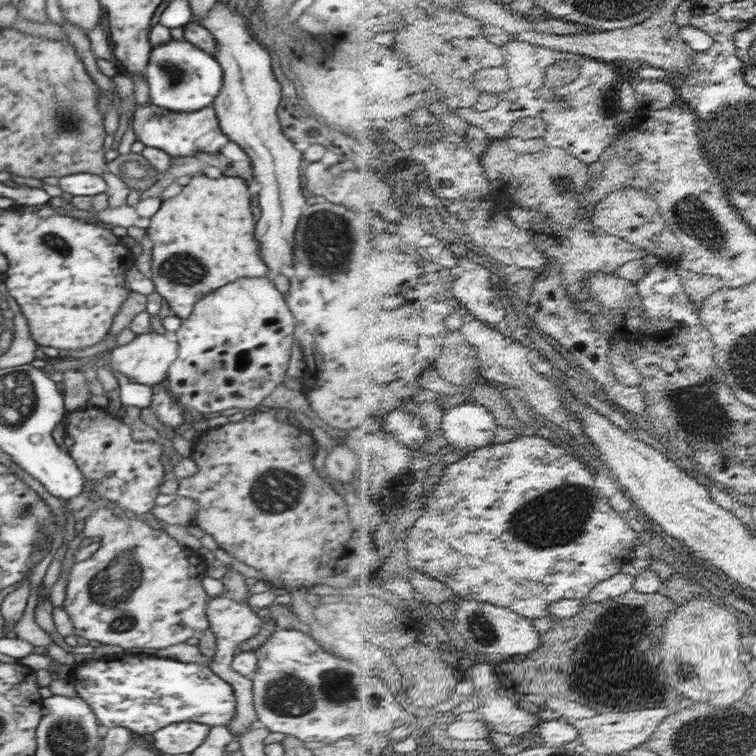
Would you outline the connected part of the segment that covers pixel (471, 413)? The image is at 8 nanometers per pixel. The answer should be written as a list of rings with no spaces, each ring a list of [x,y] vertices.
[[[472,400],[447,410],[443,430],[450,444],[446,449],[470,450],[494,443],[498,431],[496,416]]]

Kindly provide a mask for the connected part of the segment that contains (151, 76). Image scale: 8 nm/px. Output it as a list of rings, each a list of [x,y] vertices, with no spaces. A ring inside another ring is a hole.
[[[173,38],[151,50],[143,76],[150,87],[150,103],[174,112],[194,112],[212,106],[223,86],[222,67],[214,55],[188,40]]]

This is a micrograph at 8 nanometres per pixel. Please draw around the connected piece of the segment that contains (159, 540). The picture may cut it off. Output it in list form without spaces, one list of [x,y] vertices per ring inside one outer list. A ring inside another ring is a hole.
[[[101,507],[84,520],[85,527],[81,534],[101,537],[102,540],[88,560],[74,564],[69,575],[62,607],[70,615],[74,625],[73,634],[122,648],[165,649],[188,638],[198,637],[209,628],[205,606],[210,596],[201,585],[207,573],[194,550],[182,547],[164,528],[154,529],[154,526],[136,518],[120,519],[112,515],[107,507]]]

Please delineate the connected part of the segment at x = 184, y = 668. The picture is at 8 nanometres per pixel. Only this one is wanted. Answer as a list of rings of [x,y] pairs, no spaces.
[[[100,658],[72,667],[68,675],[77,696],[92,707],[99,724],[112,728],[124,726],[133,735],[149,738],[154,732],[175,722],[199,722],[208,726],[228,726],[236,716],[236,697],[232,686],[222,680],[206,664],[178,662],[170,658],[124,658],[108,660]]]

